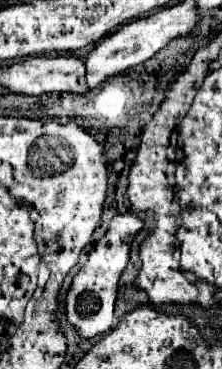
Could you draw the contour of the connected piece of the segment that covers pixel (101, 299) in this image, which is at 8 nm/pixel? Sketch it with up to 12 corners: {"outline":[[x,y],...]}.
{"outline":[[116,215],[66,293],[78,337],[112,329],[134,215]]}

